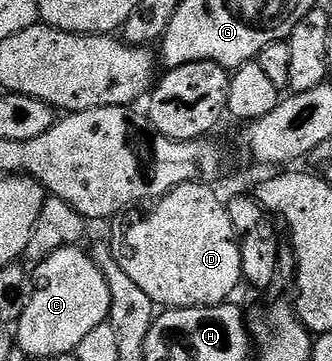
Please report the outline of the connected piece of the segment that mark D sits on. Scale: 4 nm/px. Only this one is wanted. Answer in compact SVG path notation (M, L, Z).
M183 183L179 187L175 187L168 195L164 195L162 199L154 204L155 207L148 215L135 215L130 219L130 214L120 213L114 216L111 227L111 239L109 238L109 246L111 255L117 261L117 265L121 265L121 269L125 269L125 273L129 273L129 277L133 277L133 281L137 281L137 285L141 285L141 289L145 289L145 293L149 293L149 297L160 308L174 309L176 307L215 307L218 303L226 303L232 298L231 295L238 289L239 283L244 282L243 270L241 269L241 253L239 252L239 240L235 238L233 233L233 225L229 221L229 213L227 212L226 202L211 192L212 188L205 183Z

